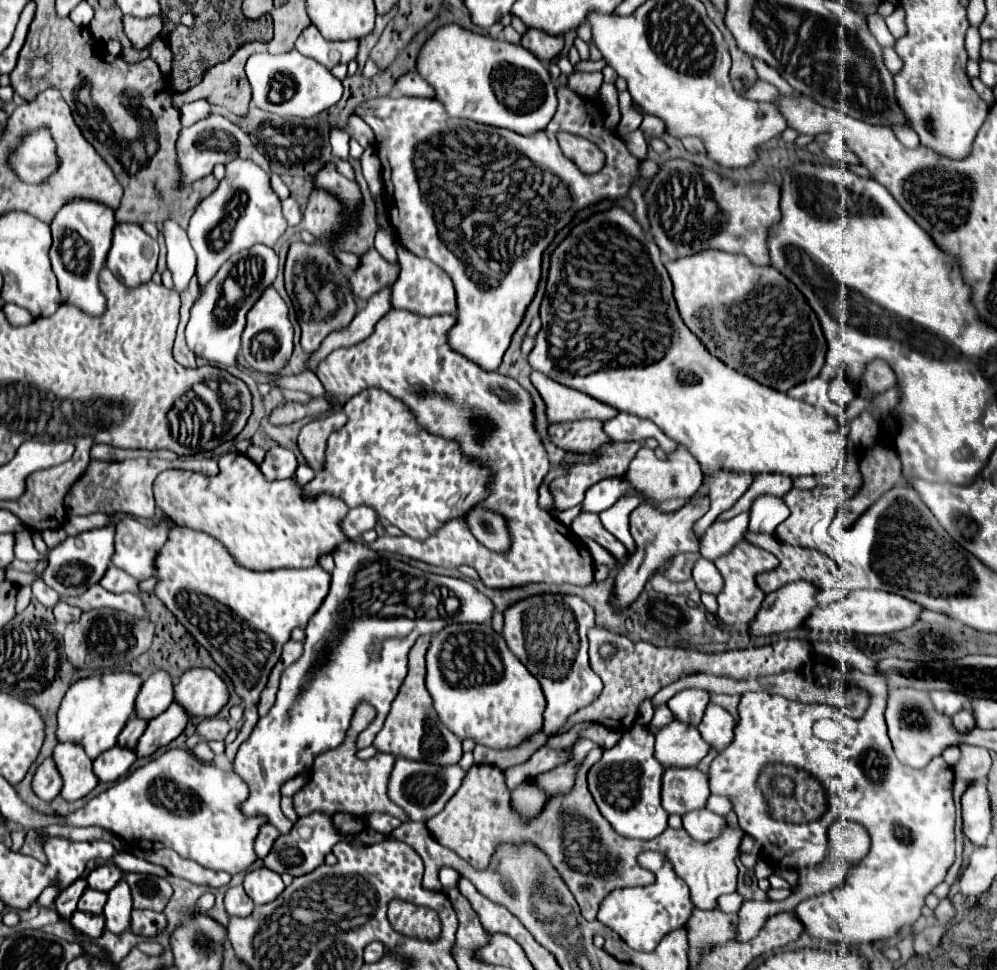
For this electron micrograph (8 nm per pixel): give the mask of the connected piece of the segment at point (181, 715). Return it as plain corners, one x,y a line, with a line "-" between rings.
171,703
165,713
157,715
155,719
149,721
145,733
139,737
139,743
135,747
137,759
149,757
159,747
165,747
173,739
177,739
181,735
181,731
185,729
187,721
189,721
189,715
183,711
183,707
177,703

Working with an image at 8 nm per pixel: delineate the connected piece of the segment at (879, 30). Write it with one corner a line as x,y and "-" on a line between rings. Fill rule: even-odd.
873,13
873,15
867,17
867,23
869,23
869,31
873,33
875,41
877,41
881,47
893,47
895,39
893,39
893,35
889,33
883,17
879,17
877,13

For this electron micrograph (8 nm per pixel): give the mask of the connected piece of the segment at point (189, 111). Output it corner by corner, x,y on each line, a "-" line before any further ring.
195,101
195,103
189,103
181,109
181,125
183,127
189,127
193,123
197,123
199,119
207,117
209,115
209,103
207,101

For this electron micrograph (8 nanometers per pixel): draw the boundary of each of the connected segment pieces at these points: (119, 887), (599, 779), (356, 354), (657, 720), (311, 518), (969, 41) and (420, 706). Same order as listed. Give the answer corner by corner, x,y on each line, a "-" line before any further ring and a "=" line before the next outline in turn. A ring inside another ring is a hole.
121,879
109,893
109,899
105,903
103,915
105,915
105,927
113,933
121,933
129,927
131,919
131,891
125,879
=
635,723
629,731
623,733
621,741
603,751
603,757
599,763
595,763
587,775
589,779
589,791
601,811
601,815
611,823
611,827
629,839
653,839
657,835
661,835
667,829
667,811
661,807
661,775
663,775
663,767
661,763
657,763
657,759
653,757
653,743
655,743
655,735
649,731
649,725
641,725
=
391,309
365,341
333,351
319,363
315,375
325,393
337,401
337,409
359,391
379,387
399,399
423,429
455,441
467,457
481,461
491,471
491,481
487,483
489,495
479,501
477,507
491,509
505,519
511,545
505,551
487,549
473,537
467,517
463,515
461,519
445,523
445,527
425,543
405,535
383,535
369,547
447,569
469,565
491,589
513,589
529,583
591,585
595,581
595,565
587,547
569,527
537,505
537,489
549,471
549,459
533,429
529,393
511,377
499,375
497,371
483,371
473,361
451,351
447,331
453,327
453,321
455,315
421,317
-
499,387
511,397
505,399
493,393
=
667,705
665,707
657,707
655,709
655,715
653,715
653,721
651,721
651,727
661,729
661,727
669,725
671,721
673,721
673,713
669,711
669,707
=
241,453
223,455
219,459
219,469
221,471
215,477
205,477
195,471
167,469
155,479
155,501
177,525
219,539
247,569
267,571
279,567
313,567
321,553
331,553
345,541
339,521
347,515
349,507
341,499
329,493
321,493
317,499
305,499
293,477
269,483
257,463
=
969,27
966,32
965,49
969,59
980,59
981,37
977,33
977,27
=
421,635
413,649
409,651
409,671
407,677
391,703
391,711
383,723
383,729
377,733
373,747
381,753
391,753
395,757
403,757
409,761
421,761
421,763
433,763
439,767
451,767
457,765
461,759
461,741
447,731
431,705
429,693
425,691
425,651
429,647
429,639
433,635

